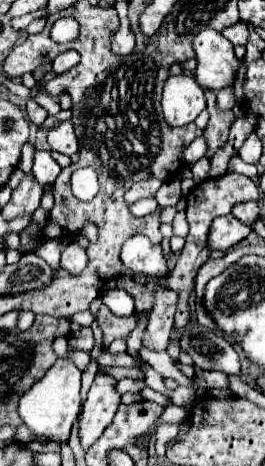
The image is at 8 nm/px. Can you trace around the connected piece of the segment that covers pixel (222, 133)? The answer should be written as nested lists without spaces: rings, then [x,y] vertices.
[[[206,90],[206,100],[208,100],[208,112],[210,112],[210,122],[204,130],[204,138],[208,144],[206,158],[212,158],[228,142],[228,130],[236,117],[232,110],[216,110],[216,94],[214,92]]]

